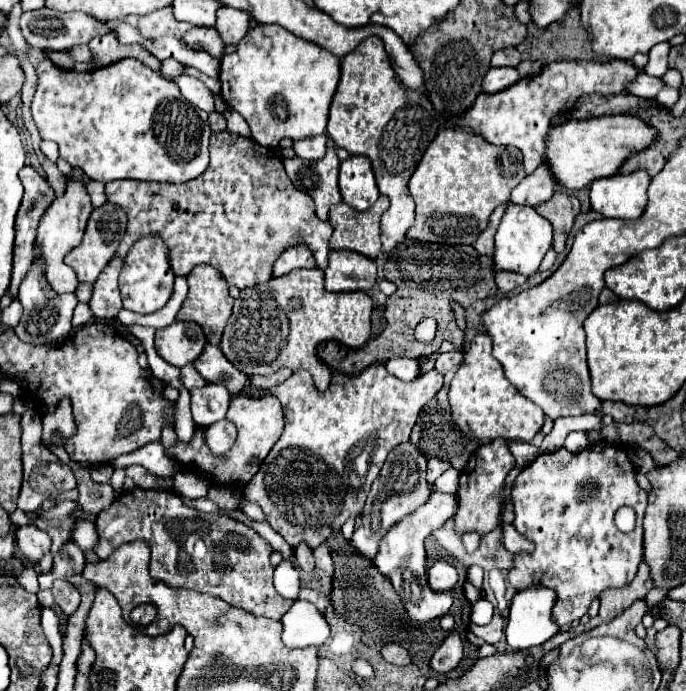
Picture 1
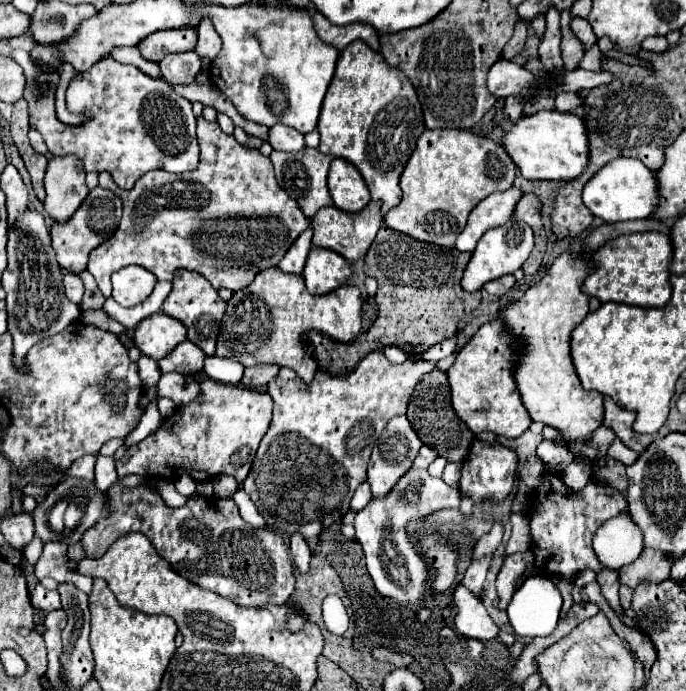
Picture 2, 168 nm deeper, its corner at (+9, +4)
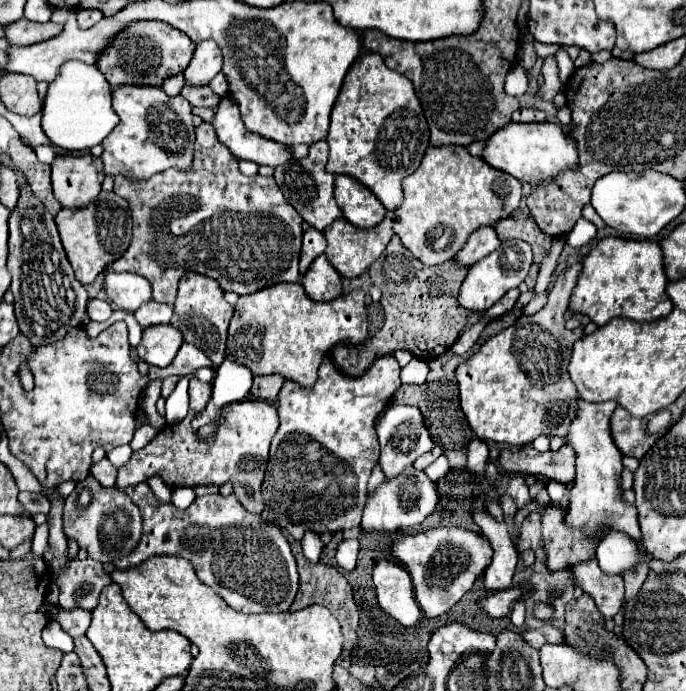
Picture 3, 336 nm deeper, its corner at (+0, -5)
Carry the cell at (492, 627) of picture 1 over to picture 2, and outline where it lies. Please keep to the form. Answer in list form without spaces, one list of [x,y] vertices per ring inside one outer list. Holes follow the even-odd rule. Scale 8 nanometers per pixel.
[[[492,555],[482,557],[472,562],[468,567],[462,585],[464,585],[477,599],[481,599],[487,570],[490,567]]]

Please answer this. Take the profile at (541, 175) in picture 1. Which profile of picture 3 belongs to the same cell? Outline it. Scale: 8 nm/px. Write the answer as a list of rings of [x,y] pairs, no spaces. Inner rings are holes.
[[[482,226],[478,228],[474,234],[470,234],[468,242],[464,244],[464,248],[454,256],[454,260],[458,264],[476,264],[478,260],[482,260],[484,256],[488,256],[490,252],[494,252],[500,246],[500,238],[494,230],[494,226]]]

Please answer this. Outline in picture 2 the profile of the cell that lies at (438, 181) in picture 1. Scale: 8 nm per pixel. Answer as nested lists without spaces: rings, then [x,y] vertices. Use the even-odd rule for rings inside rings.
[[[457,129],[423,131],[401,173],[401,203],[387,211],[385,225],[417,241],[453,247],[475,205],[491,193],[511,189],[515,171],[505,149],[489,137]]]

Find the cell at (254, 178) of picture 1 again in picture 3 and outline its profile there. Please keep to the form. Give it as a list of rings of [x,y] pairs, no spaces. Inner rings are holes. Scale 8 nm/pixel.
[[[202,122],[196,128],[194,164],[190,170],[170,168],[152,176],[150,180],[136,182],[124,176],[114,178],[114,192],[128,200],[134,220],[134,234],[128,252],[114,264],[108,264],[100,278],[110,272],[136,272],[152,282],[154,300],[172,304],[178,292],[178,280],[186,272],[196,272],[218,280],[224,292],[250,294],[278,282],[298,282],[298,258],[302,248],[302,218],[286,202],[274,176],[244,176],[238,170],[238,158],[218,140],[214,126]]]

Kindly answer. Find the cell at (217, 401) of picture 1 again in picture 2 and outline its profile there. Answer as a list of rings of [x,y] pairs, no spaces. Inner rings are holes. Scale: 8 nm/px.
[[[163,373],[157,383],[157,397],[169,397],[177,407],[193,401],[199,395],[197,381],[191,381],[189,387],[183,387],[181,373]]]

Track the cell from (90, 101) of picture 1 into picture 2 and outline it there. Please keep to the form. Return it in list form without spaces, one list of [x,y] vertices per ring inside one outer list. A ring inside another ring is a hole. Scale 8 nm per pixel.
[[[13,49],[9,57],[17,61],[27,75],[25,99],[29,103],[31,125],[43,135],[47,149],[53,155],[77,155],[83,159],[87,173],[109,171],[121,189],[131,189],[141,175],[153,169],[185,173],[197,167],[199,147],[191,103],[175,93],[163,79],[151,79],[133,65],[103,59],[81,73],[67,91],[69,111],[91,113],[93,119],[81,127],[65,127],[63,123],[57,123],[53,113],[53,83],[57,83],[57,73],[37,71],[23,49]]]

